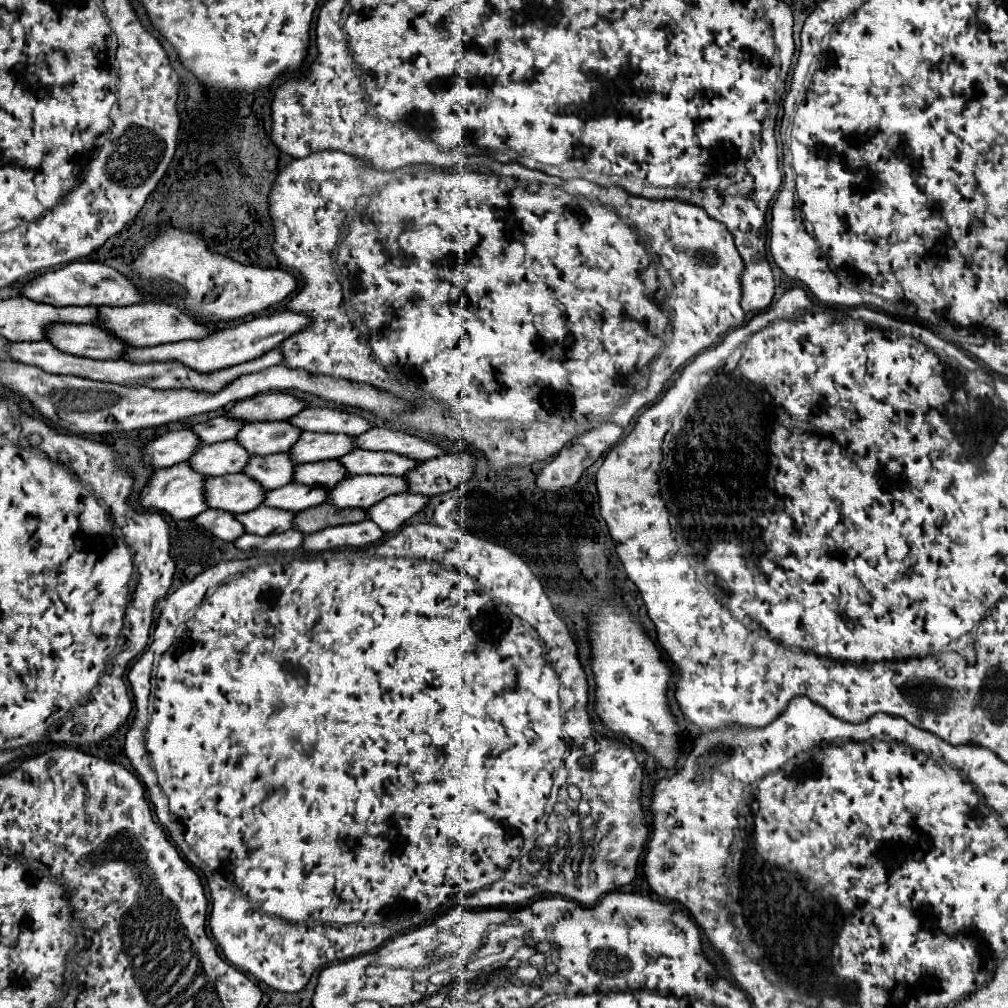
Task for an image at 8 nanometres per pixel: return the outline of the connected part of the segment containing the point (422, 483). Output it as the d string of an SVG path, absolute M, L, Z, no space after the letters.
M450 453L420 463L412 473L406 475L406 479L410 483L410 493L438 495L448 493L462 481L470 479L474 475L474 469L476 457Z

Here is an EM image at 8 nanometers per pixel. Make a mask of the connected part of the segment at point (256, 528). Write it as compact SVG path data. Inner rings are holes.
M258 507L248 513L236 515L236 519L244 525L246 533L256 535L270 535L270 533L282 533L294 527L296 513L286 513L284 509L272 509L272 507Z

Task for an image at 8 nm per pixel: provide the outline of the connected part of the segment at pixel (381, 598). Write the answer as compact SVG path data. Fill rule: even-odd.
M420 523L404 525L396 535L366 549L334 549L308 555L308 559L300 557L280 553L222 561L196 575L164 599L152 645L128 671L136 715L126 733L126 757L138 771L158 813L166 807L156 801L156 783L160 785L168 799L166 811L170 819L182 825L184 841L204 863L212 899L212 935L232 965L248 971L276 991L296 993L306 987L318 967L374 951L392 935L420 927L454 907L488 909L522 905L534 897L542 897L532 893L536 881L546 881L546 889L536 893L562 895L582 905L594 905L602 895L612 893L636 877L636 863L650 835L640 807L642 767L626 743L604 737L594 729L588 713L588 679L578 661L578 647L546 597L544 585L520 555L462 529L452 531ZM566 767L576 767L570 771L572 777L578 777L580 795L592 805L596 827L596 835L586 845L572 881L566 881L564 873L548 873L544 877L538 867L530 871L524 861L516 859L522 843L534 835L540 817L544 817L554 777Z

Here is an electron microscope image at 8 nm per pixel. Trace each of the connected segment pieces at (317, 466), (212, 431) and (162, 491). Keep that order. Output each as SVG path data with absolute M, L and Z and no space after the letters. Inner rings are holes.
M338 459L298 465L294 471L294 481L312 485L312 487L324 487L324 489L332 489L346 477L348 477L348 471Z
M224 415L192 425L192 429L198 433L198 437L202 439L204 445L234 439L242 427L244 427L244 421L232 419L232 417L224 417Z
M188 461L176 463L168 469L158 469L154 473L154 477L150 479L150 483L144 487L140 501L146 509L156 509L160 513L168 513L172 519L192 519L198 513L206 511L206 477L202 473L198 473L196 469L192 469L192 465Z

